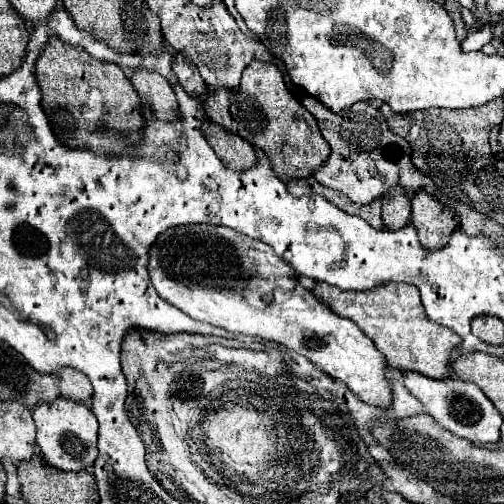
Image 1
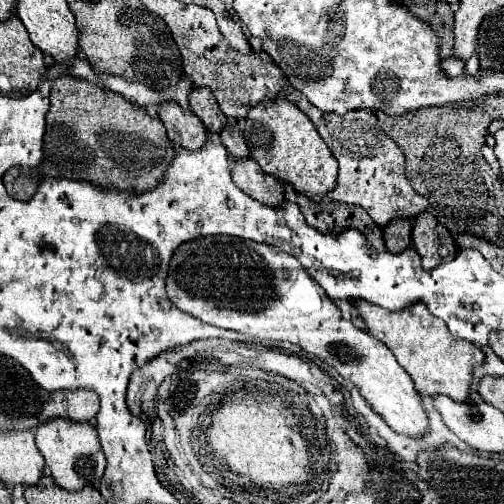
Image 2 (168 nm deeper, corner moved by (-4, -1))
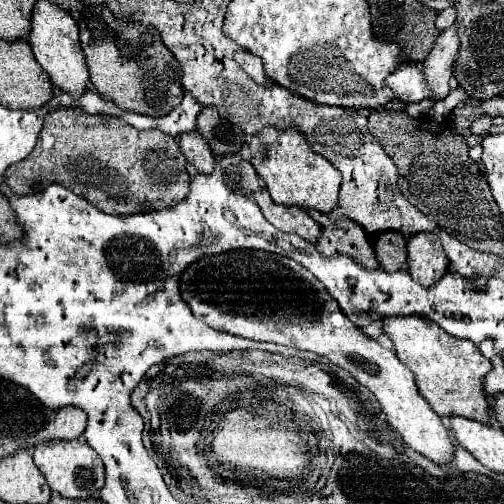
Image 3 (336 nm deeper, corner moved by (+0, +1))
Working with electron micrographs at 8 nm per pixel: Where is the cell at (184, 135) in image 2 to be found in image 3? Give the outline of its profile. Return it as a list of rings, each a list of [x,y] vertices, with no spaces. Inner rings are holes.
[[[187,132],[179,134],[179,146],[185,158],[199,170],[199,172],[211,172],[213,168],[213,152],[207,144],[207,140],[199,132]]]

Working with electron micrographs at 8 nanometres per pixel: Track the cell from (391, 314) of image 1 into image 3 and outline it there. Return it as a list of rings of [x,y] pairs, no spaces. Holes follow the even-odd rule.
[[[383,316],[383,332],[391,338],[397,358],[415,374],[419,394],[439,416],[465,416],[487,422],[487,398],[483,396],[483,378],[491,362],[479,354],[471,340],[447,334],[439,324],[425,316]]]

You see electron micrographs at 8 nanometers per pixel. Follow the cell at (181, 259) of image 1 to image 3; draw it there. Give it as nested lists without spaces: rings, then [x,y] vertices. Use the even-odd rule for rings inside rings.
[[[233,250],[205,256],[181,272],[179,290],[191,312],[215,330],[327,356],[375,394],[389,426],[401,434],[407,446],[433,462],[443,464],[451,460],[453,440],[449,428],[445,428],[443,420],[417,392],[413,372],[399,362],[393,350],[359,332],[343,316],[339,304],[331,300],[323,284],[295,260],[263,250]]]

